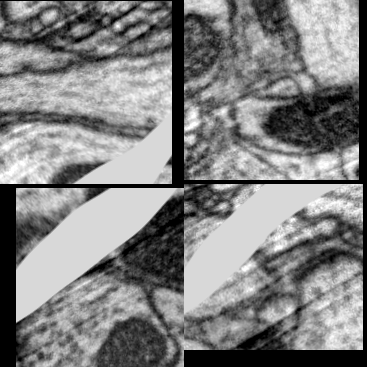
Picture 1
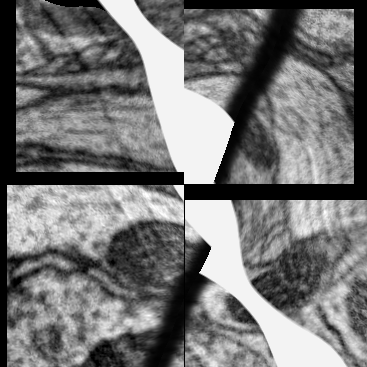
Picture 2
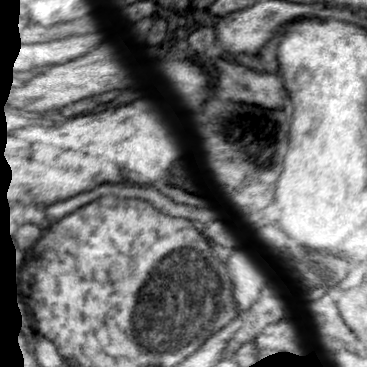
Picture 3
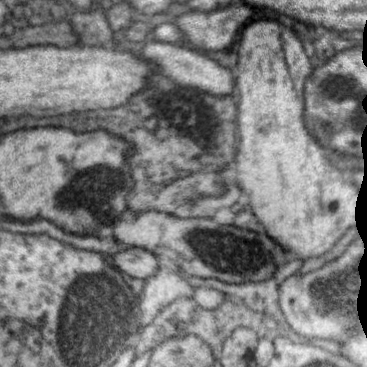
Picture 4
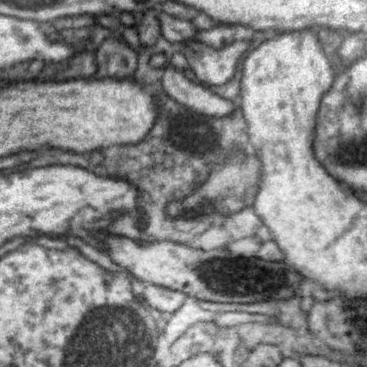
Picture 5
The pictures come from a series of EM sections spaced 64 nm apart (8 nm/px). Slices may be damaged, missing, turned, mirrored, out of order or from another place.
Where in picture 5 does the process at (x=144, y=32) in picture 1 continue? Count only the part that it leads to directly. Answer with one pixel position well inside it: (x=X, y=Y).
(x=150, y=30)

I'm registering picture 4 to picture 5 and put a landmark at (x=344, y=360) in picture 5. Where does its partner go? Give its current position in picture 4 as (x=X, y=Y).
(x=303, y=338)

